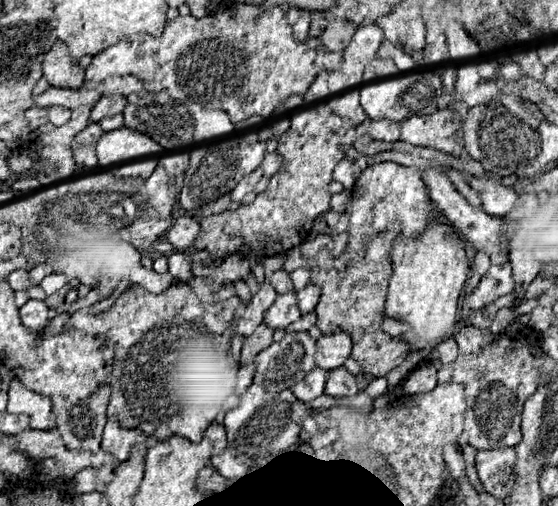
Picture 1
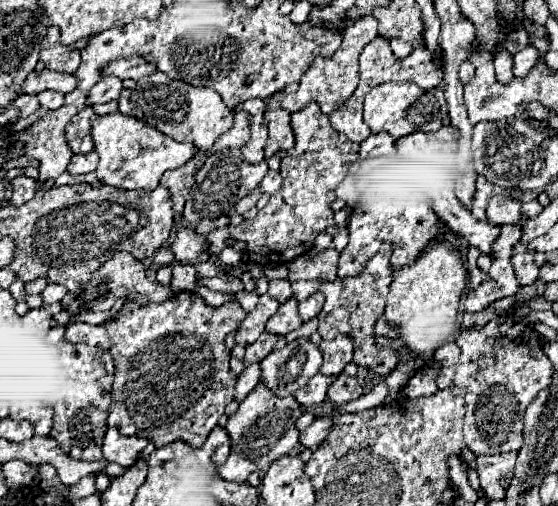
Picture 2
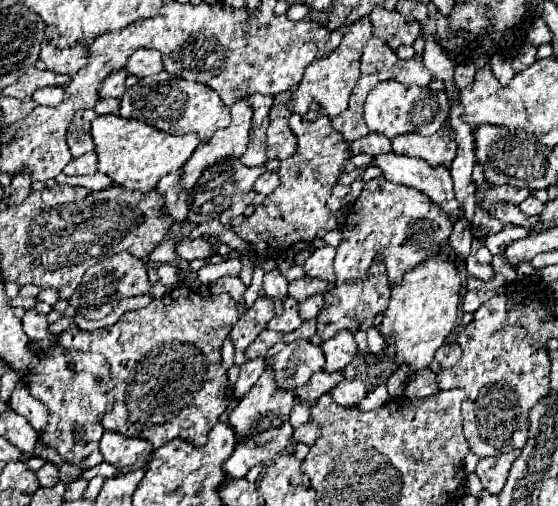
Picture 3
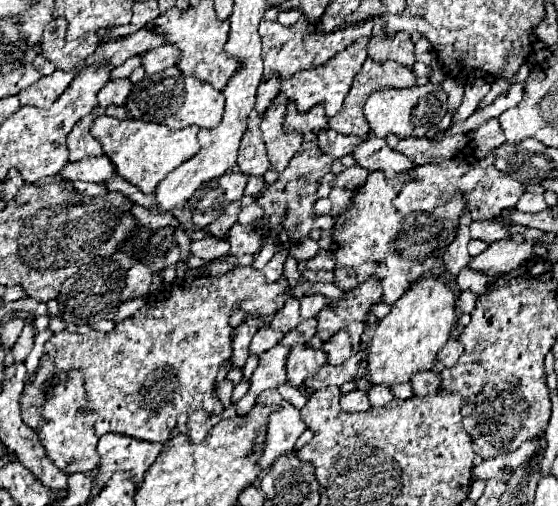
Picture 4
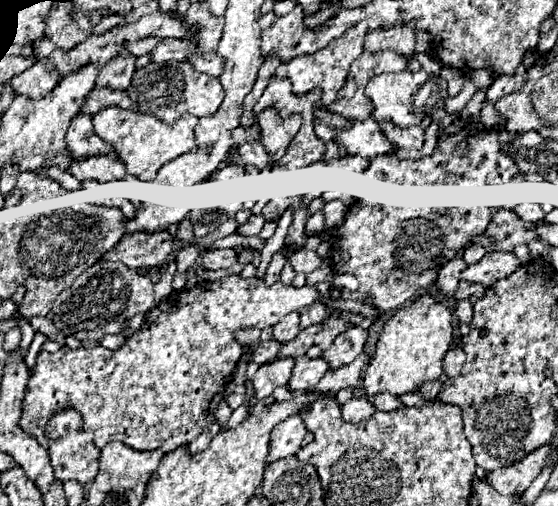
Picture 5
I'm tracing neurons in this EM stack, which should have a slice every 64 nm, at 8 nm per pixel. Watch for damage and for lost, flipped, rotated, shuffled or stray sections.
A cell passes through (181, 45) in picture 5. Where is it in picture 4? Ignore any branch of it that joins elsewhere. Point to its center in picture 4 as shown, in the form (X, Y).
(163, 57)

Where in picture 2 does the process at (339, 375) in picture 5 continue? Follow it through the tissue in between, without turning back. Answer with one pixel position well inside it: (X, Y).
(315, 393)

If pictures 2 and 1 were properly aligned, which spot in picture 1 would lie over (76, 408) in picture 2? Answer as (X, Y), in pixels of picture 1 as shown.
(74, 401)

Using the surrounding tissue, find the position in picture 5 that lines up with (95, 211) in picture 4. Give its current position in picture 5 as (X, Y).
(95, 218)

